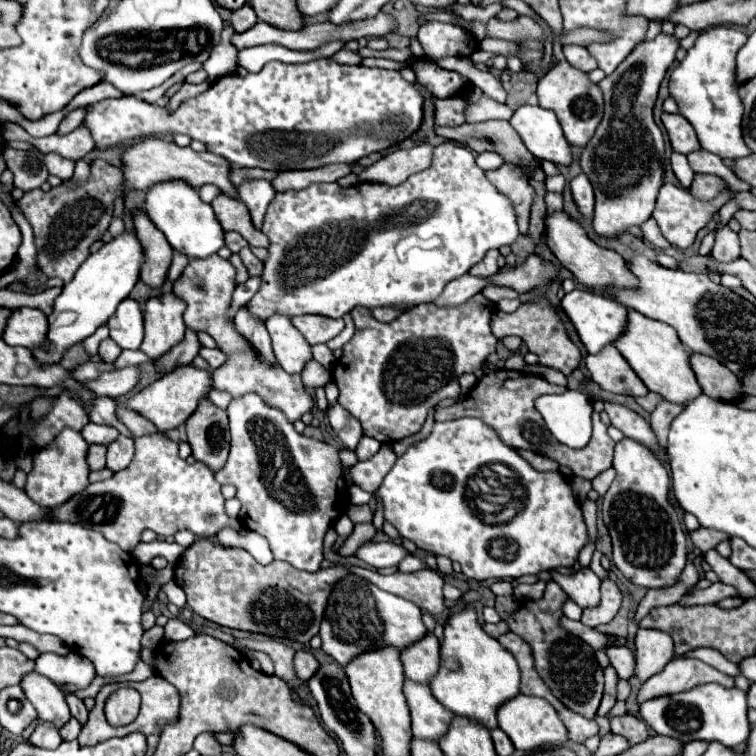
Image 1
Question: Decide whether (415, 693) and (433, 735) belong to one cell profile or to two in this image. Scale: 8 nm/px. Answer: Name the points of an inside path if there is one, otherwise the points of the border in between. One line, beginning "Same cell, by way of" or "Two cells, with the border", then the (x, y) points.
Same cell, by way of (435, 730)

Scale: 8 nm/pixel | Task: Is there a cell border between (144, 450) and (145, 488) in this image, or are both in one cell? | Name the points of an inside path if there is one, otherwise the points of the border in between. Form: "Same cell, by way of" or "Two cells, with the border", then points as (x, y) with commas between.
Same cell, by way of (147, 471)

